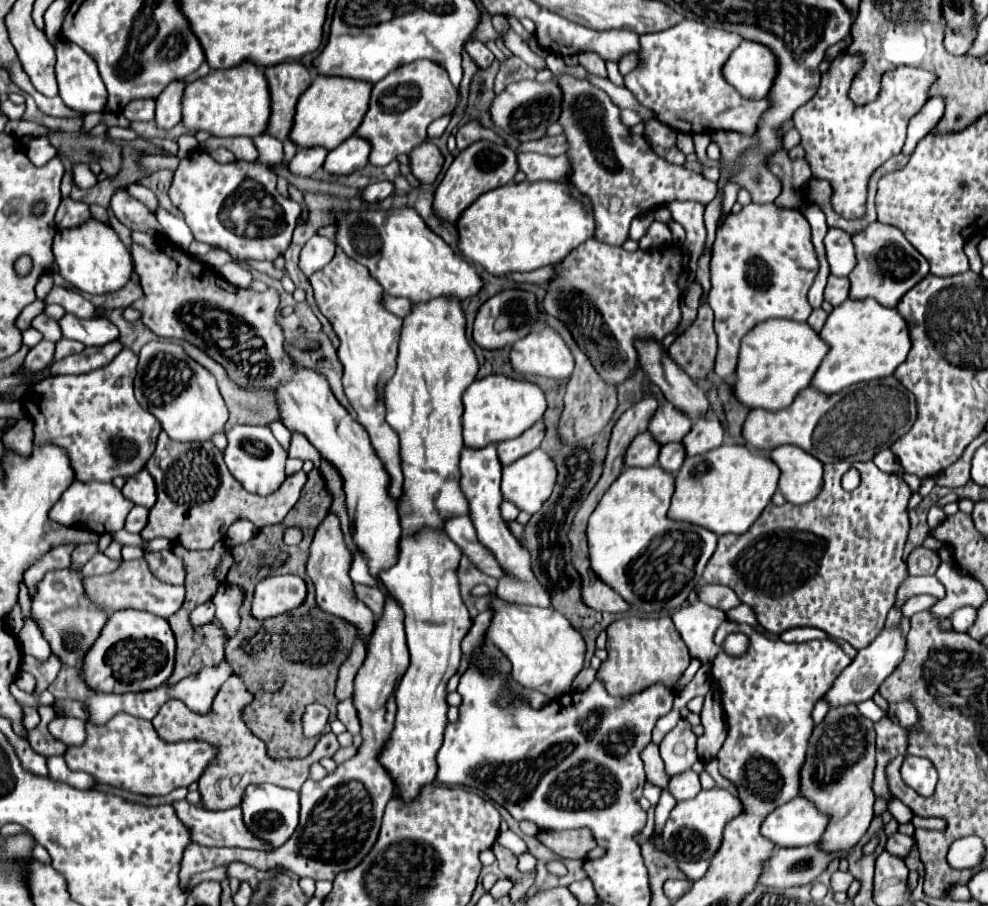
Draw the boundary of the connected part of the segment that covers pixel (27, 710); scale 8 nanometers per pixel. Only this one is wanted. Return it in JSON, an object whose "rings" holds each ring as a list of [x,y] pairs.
{"rings":[[[23,707],[23,725],[27,730],[33,730],[40,722],[38,711],[31,707]]]}

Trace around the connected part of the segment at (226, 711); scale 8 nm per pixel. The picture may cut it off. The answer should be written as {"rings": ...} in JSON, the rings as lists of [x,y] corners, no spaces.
{"rings":[[[231,676],[217,693],[211,714],[207,714],[207,716],[195,714],[183,702],[169,700],[161,706],[159,714],[153,718],[153,726],[163,740],[193,740],[195,738],[195,740],[203,740],[219,750],[217,758],[211,760],[211,764],[205,768],[203,776],[199,778],[201,802],[207,810],[227,810],[227,808],[239,806],[243,800],[243,792],[249,784],[269,782],[269,784],[277,784],[283,788],[299,790],[303,786],[303,782],[307,780],[309,766],[313,762],[319,762],[323,756],[333,756],[335,750],[339,748],[335,734],[329,732],[319,738],[317,746],[313,748],[313,752],[307,758],[271,760],[267,756],[265,744],[241,720],[241,710],[251,700],[253,700],[253,694],[247,692],[243,680],[237,676]]]}

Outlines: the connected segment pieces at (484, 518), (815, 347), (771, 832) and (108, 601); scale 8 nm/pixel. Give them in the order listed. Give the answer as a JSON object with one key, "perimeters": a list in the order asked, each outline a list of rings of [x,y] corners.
{"perimeters":[[[[489,444],[487,448],[481,448],[481,450],[463,448],[463,452],[461,452],[461,464],[459,464],[461,490],[469,500],[469,516],[477,528],[479,542],[495,554],[497,562],[501,564],[503,572],[505,572],[505,576],[499,578],[499,586],[497,586],[495,594],[507,602],[547,608],[547,606],[551,606],[551,600],[549,600],[547,590],[535,580],[535,574],[531,572],[529,552],[519,540],[515,540],[515,536],[511,536],[511,528],[507,528],[507,522],[503,522],[501,512],[499,512],[499,504],[503,500],[501,490],[499,490],[501,464],[499,464],[495,448],[497,448],[495,444]]],[[[781,318],[757,324],[741,340],[731,392],[747,408],[763,408],[769,412],[783,410],[793,402],[799,390],[809,386],[827,350],[827,344],[807,322]]],[[[797,796],[787,804],[775,808],[761,824],[761,832],[779,848],[799,848],[815,844],[825,826],[827,816],[821,814],[815,804]]],[[[145,558],[129,560],[129,562],[123,560],[115,572],[85,578],[83,588],[85,588],[91,604],[97,604],[97,608],[101,608],[105,612],[117,612],[123,608],[133,608],[133,610],[151,612],[151,614],[161,616],[161,618],[169,618],[171,614],[175,614],[181,608],[183,598],[185,598],[185,588],[183,586],[171,586],[171,584],[157,580],[151,574]]]]}

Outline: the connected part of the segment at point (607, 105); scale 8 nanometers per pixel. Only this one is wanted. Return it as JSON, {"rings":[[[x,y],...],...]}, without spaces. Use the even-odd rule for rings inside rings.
{"rings":[[[553,74],[553,80],[559,82],[563,92],[561,116],[557,122],[563,128],[569,144],[569,182],[591,200],[595,216],[593,238],[605,244],[623,246],[623,242],[629,238],[629,226],[633,218],[675,200],[697,200],[701,204],[709,204],[717,196],[717,184],[709,182],[701,174],[659,158],[647,140],[643,140],[643,136],[633,134],[631,128],[621,122],[621,110],[611,102],[607,92],[593,86],[587,78],[577,78],[573,74]],[[611,194],[619,196],[623,202],[617,214],[609,214],[607,210]]]}

